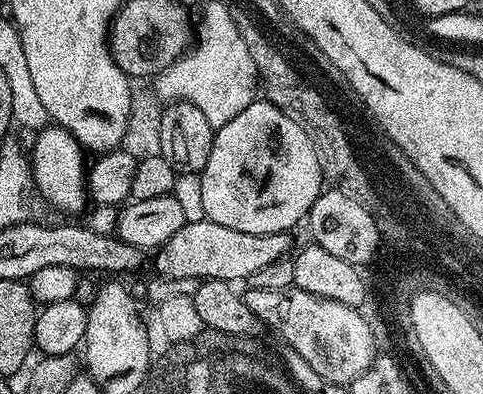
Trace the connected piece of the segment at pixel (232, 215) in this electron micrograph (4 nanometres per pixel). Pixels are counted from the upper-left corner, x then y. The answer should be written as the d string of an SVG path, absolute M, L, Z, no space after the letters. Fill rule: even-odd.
M254 101L247 105L231 121L227 121L222 127L216 128L213 144L211 145L211 157L207 157L207 165L199 172L201 179L201 207L204 218L215 221L219 225L227 225L227 229L239 229L239 233L279 233L280 231L292 232L293 226L297 222L304 220L309 214L311 205L321 196L323 190L323 180L320 173L318 158L315 155L315 149L310 139L310 132L288 110L281 110L275 104L268 101Z

